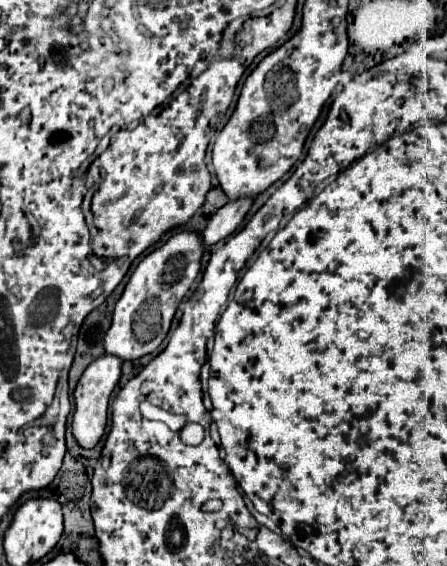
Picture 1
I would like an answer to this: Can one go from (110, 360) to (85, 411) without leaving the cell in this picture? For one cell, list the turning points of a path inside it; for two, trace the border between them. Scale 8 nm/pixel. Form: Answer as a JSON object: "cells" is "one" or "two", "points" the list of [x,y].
{"cells":"one","points":[[104,368],[101,388]]}

